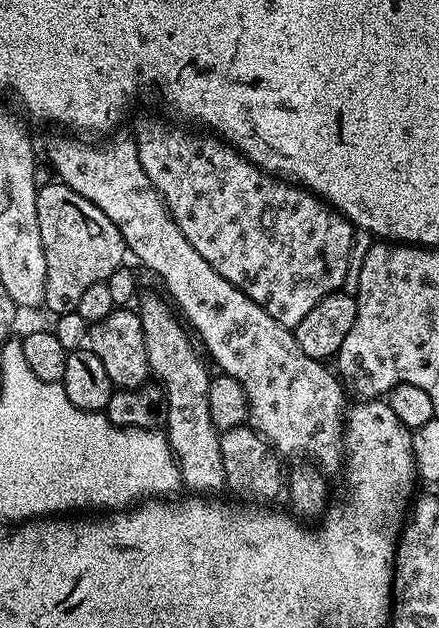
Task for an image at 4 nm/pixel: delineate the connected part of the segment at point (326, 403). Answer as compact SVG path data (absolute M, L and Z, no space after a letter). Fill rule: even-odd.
M61 135L49 141L49 161L58 173L60 184L71 187L71 191L79 191L83 199L91 199L115 227L119 227L119 235L123 235L126 250L133 253L165 284L172 304L179 310L180 316L188 323L192 332L203 346L204 352L218 365L220 372L231 379L239 379L249 400L248 424L256 429L273 447L273 452L282 458L308 459L310 462L340 466L345 460L345 405L346 390L336 372L326 362L311 359L299 347L294 330L280 325L259 303L255 303L235 283L223 279L191 243L187 243L187 235L179 231L175 219L169 214L165 200L159 191L147 179L147 171L143 171L143 163L139 163L137 143L132 136L110 136L102 145L88 145L88 140L78 139L73 135Z

